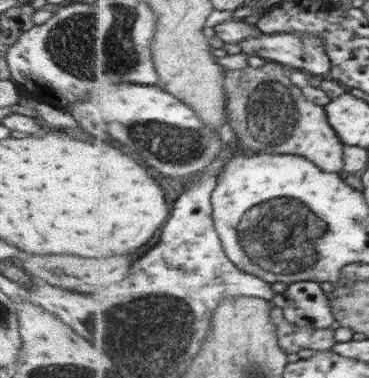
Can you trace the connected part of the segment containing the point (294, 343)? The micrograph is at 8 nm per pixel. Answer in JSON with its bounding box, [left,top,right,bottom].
[272,305,339,353]

